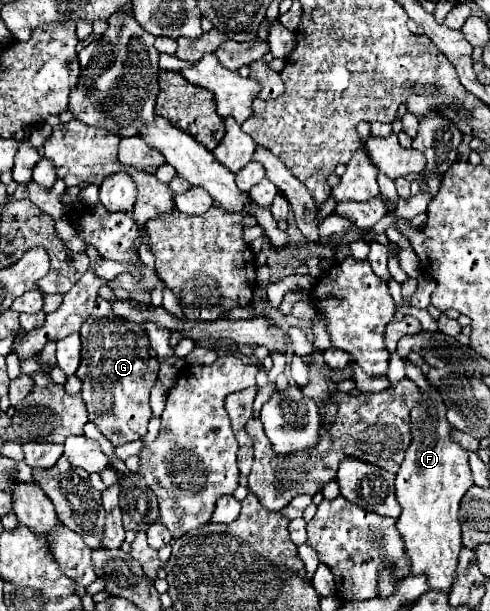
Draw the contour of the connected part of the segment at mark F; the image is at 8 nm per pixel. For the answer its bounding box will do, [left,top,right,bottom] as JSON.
[396,392,474,592]

